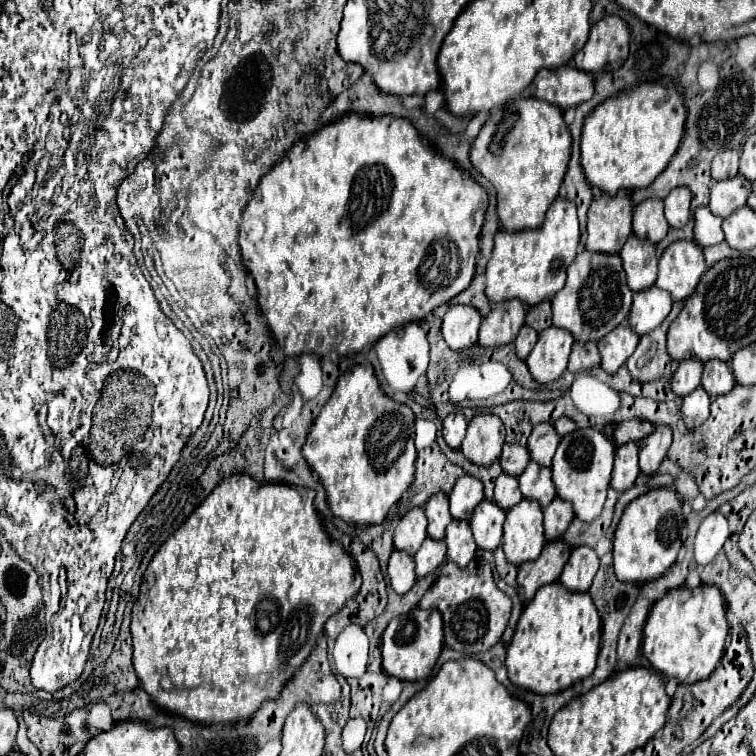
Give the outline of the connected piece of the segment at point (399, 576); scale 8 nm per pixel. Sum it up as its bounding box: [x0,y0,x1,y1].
[387,549,417,595]

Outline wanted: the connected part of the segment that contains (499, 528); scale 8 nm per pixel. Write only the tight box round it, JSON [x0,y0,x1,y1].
[471,501,505,549]

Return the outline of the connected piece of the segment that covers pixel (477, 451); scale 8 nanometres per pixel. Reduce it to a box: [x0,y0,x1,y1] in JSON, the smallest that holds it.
[461,413,505,465]

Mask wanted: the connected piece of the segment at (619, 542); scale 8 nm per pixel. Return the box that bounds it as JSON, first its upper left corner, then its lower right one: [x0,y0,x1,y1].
[613,487,683,583]

